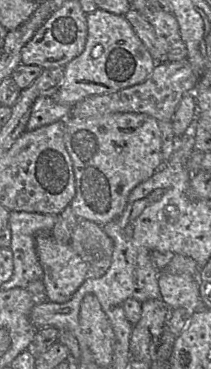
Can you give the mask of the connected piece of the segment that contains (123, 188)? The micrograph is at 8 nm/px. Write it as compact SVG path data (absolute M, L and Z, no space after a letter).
M109 113L64 121L64 143L72 161L75 196L70 206L79 219L99 225L117 218L130 192L163 165L158 121L142 113Z

